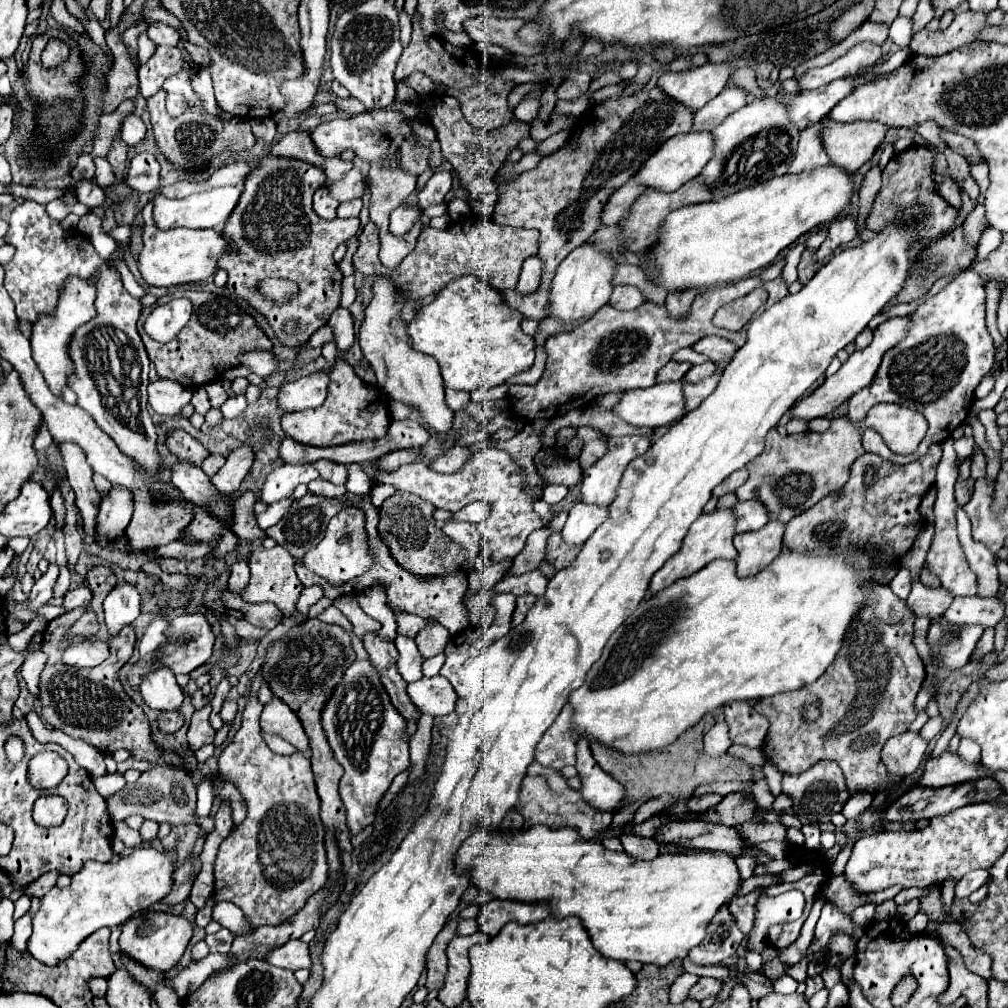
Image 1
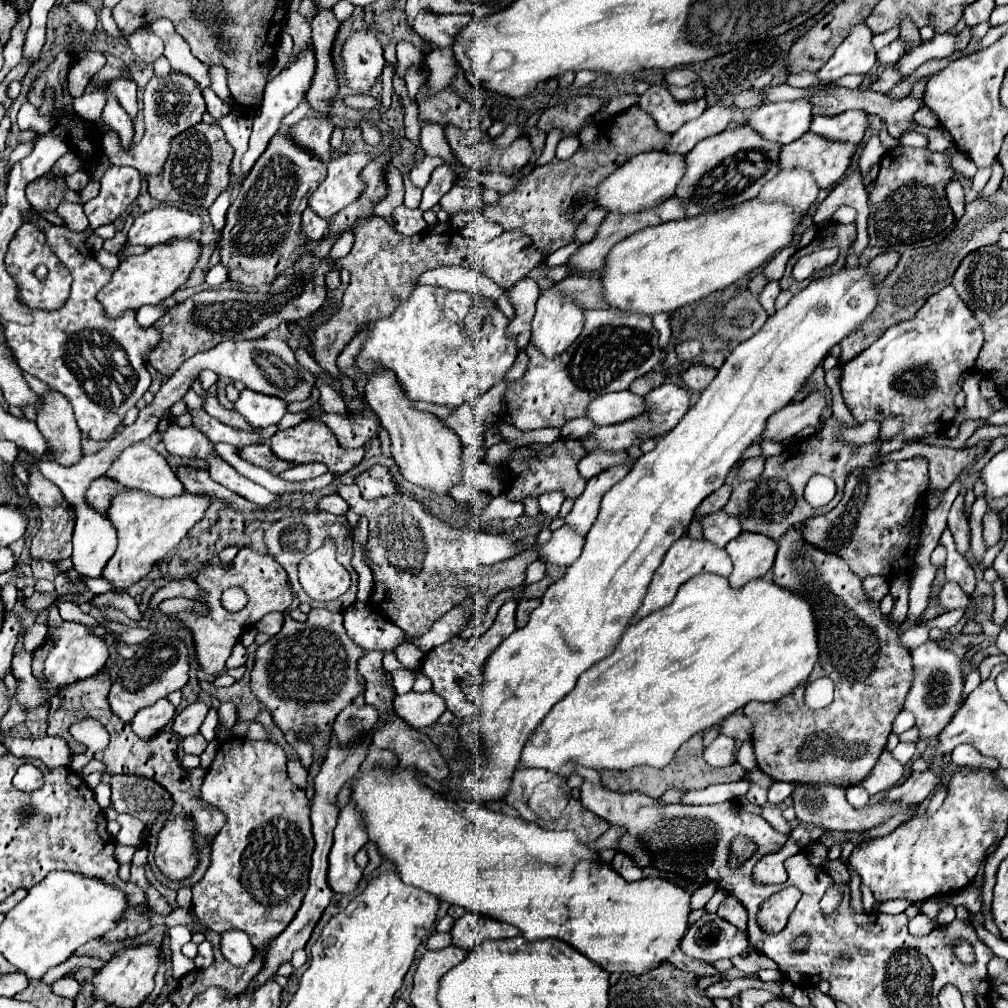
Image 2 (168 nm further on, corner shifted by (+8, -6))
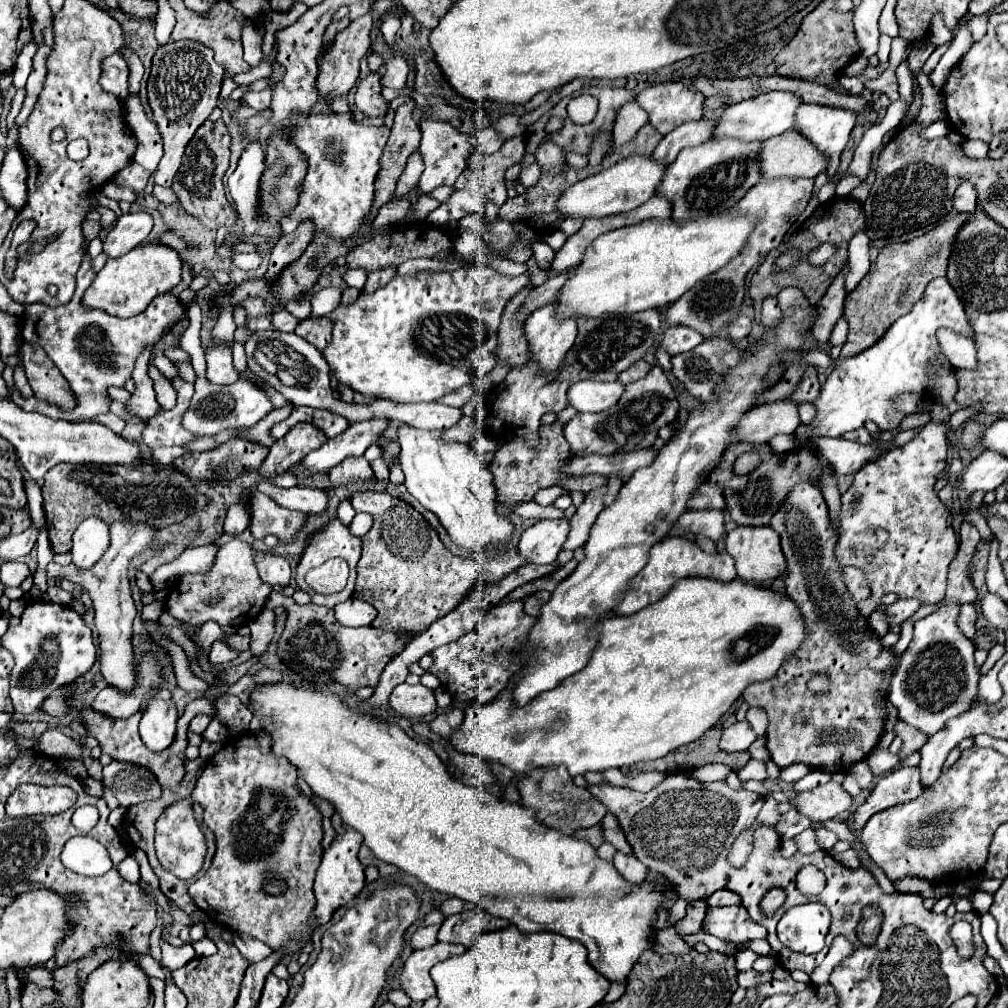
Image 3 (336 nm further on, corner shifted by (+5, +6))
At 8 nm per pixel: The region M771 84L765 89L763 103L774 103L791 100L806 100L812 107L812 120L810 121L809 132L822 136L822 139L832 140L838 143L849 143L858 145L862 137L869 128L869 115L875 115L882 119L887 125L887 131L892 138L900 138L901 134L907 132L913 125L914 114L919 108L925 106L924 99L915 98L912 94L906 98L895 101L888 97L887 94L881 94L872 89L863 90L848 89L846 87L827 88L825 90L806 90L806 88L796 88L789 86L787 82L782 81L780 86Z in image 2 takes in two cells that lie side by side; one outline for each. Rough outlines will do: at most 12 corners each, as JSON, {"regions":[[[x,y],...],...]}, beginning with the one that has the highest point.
{"regions":[[[773,83],[763,103],[802,99],[813,115],[863,110],[899,139],[925,106],[912,94],[895,101],[869,88],[810,91]],[[863,110],[813,115],[809,132],[858,145],[869,128]]]}

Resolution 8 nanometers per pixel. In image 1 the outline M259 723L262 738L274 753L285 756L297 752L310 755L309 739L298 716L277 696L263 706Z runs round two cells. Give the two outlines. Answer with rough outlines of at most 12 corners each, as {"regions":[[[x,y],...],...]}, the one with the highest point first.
{"regions":[[[274,696],[263,706],[262,732],[280,736],[310,755],[298,716]],[[261,732],[266,745],[276,754],[290,756],[295,746],[280,736]]]}

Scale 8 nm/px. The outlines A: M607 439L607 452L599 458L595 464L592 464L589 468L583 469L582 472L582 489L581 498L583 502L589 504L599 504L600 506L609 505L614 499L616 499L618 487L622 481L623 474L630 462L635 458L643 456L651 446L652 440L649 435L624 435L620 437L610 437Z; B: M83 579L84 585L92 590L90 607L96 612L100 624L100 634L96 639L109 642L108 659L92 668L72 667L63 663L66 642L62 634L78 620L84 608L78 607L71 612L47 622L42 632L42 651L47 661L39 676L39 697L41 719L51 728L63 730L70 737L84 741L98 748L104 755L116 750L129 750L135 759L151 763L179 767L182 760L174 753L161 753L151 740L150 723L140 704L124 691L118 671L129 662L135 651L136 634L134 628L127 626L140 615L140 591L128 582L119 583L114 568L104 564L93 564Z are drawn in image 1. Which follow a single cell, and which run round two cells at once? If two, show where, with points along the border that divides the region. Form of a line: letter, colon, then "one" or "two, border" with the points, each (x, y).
A: one
B: two, border (118, 582), (102, 602), (104, 621), (111, 634), (126, 626)

